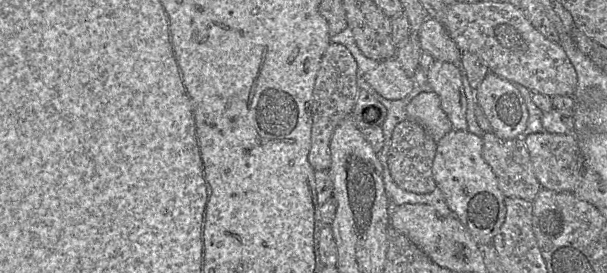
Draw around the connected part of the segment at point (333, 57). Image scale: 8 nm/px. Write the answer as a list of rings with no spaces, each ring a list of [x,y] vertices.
[[[331,42],[322,57],[313,91],[313,121],[308,159],[315,171],[330,168],[332,135],[338,124],[351,114],[357,100],[359,87],[356,72],[357,64],[350,51],[344,45]]]

